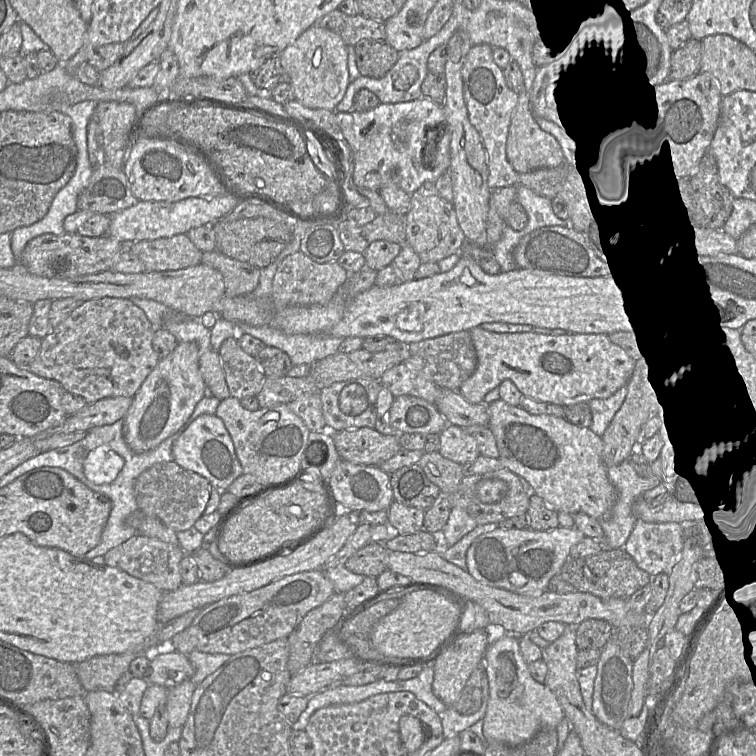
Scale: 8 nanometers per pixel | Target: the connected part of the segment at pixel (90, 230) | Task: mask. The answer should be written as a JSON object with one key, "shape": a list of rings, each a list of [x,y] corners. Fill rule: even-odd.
{"shape":[[[76,210],[65,218],[64,231],[87,237],[100,237],[107,234],[110,220],[111,215]]]}

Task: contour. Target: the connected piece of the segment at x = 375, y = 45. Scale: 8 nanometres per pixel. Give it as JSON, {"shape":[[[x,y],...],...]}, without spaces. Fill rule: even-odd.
{"shape":[[[363,39],[354,51],[358,70],[365,77],[382,78],[398,60],[398,51],[386,41]]]}

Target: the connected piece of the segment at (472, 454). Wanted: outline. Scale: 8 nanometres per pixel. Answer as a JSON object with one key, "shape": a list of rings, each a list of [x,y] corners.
{"shape":[[[448,424],[439,438],[440,454],[460,465],[470,463],[480,455],[475,438],[463,427]]]}

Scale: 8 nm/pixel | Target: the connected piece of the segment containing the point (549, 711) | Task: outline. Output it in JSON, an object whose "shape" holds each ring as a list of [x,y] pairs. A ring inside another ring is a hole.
{"shape":[[[496,634],[484,656],[489,700],[482,720],[487,742],[519,746],[543,728],[557,728],[566,717],[556,695],[531,676],[529,664],[520,651],[519,639],[520,636],[514,634]]]}

